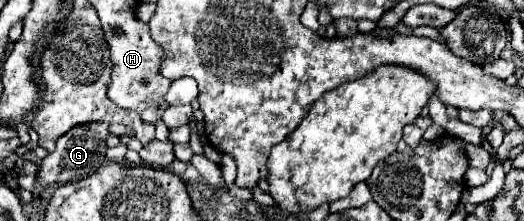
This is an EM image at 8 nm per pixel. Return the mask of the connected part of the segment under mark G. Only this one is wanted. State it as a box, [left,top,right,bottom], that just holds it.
[32,124,108,200]

